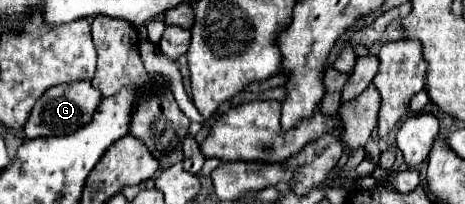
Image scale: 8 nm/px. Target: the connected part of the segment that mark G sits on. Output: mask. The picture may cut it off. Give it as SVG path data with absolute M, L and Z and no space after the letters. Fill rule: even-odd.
M77 81L71 85L57 85L51 87L49 91L45 91L45 95L41 95L41 99L35 103L31 115L29 115L29 123L25 123L23 131L27 135L27 139L35 139L35 137L51 137L51 135L69 135L79 131L81 127L89 125L93 119L95 109L101 103L101 93L97 89L91 87L89 81Z

